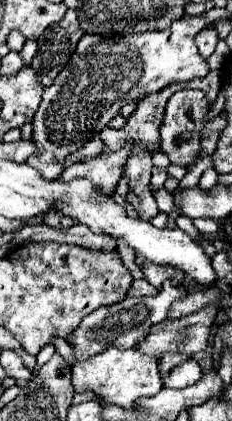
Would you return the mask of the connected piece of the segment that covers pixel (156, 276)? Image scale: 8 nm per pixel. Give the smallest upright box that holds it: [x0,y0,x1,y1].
[139,262,183,288]

